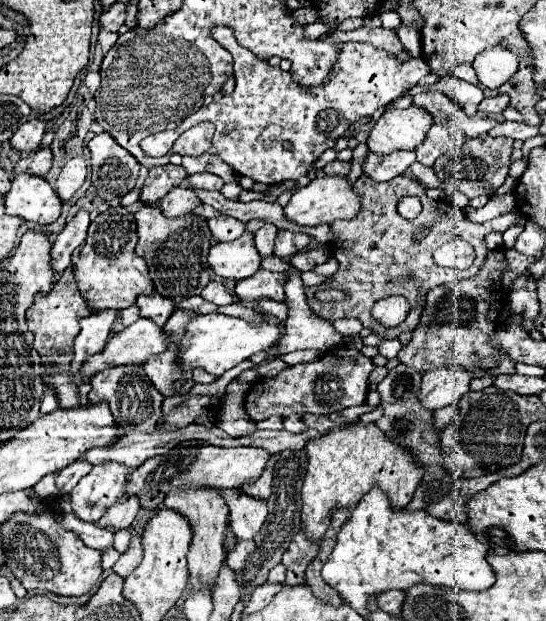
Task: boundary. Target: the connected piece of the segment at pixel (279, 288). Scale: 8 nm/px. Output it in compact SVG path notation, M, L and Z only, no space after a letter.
M258 270L256 276L250 276L248 280L238 280L234 286L234 296L244 302L256 302L262 298L270 298L276 302L284 302L284 274Z

